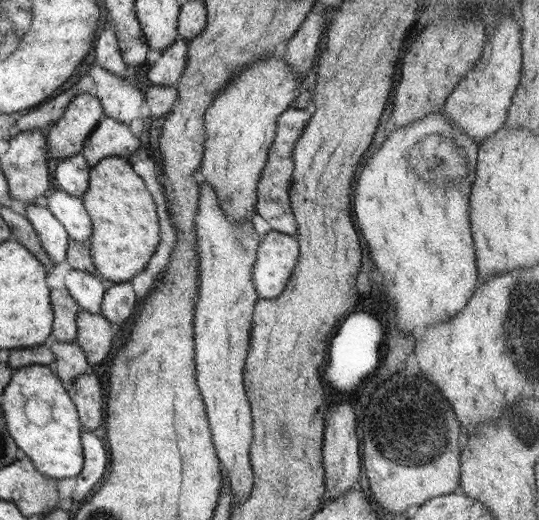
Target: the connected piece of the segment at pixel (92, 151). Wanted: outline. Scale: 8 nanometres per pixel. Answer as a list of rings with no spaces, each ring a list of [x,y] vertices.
[[[103,116],[83,145],[81,154],[87,164],[94,166],[108,157],[129,158],[141,147],[141,140],[131,132],[129,125],[109,116]]]

